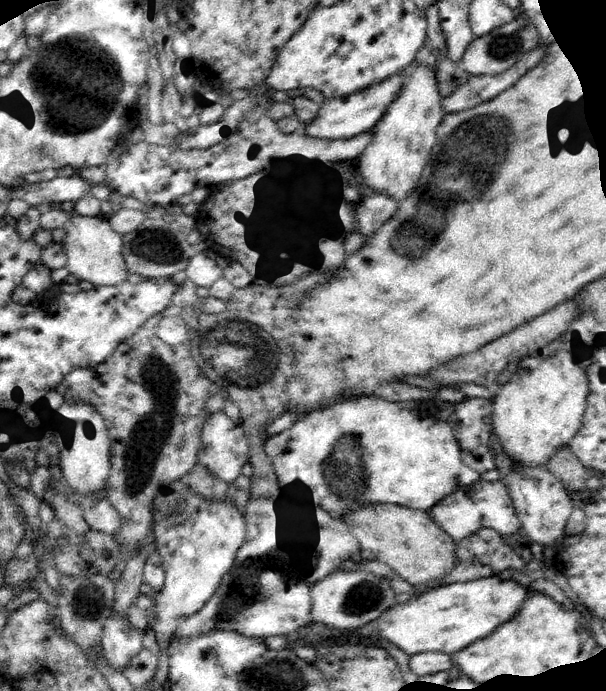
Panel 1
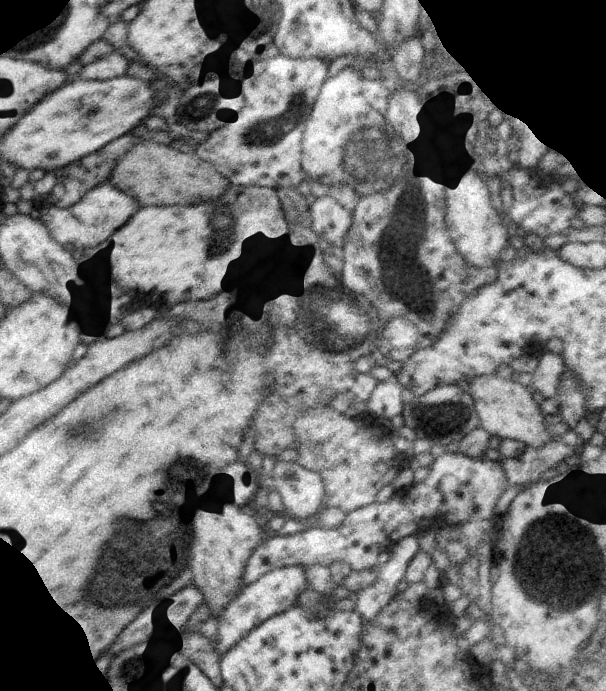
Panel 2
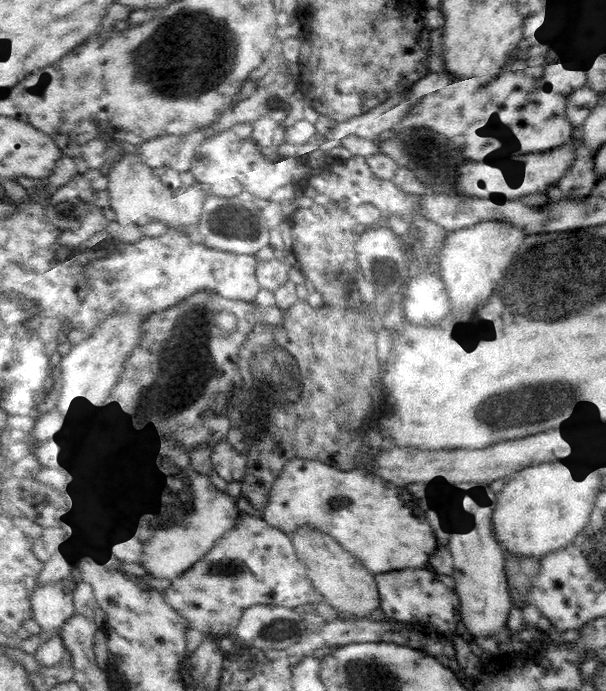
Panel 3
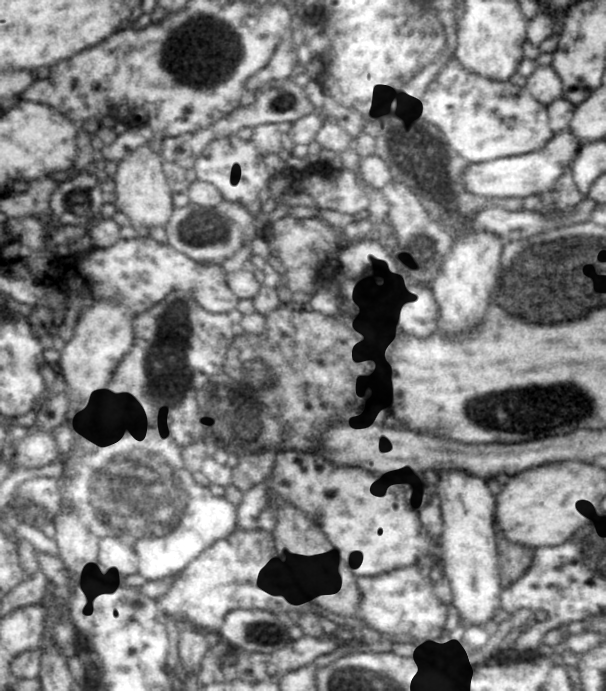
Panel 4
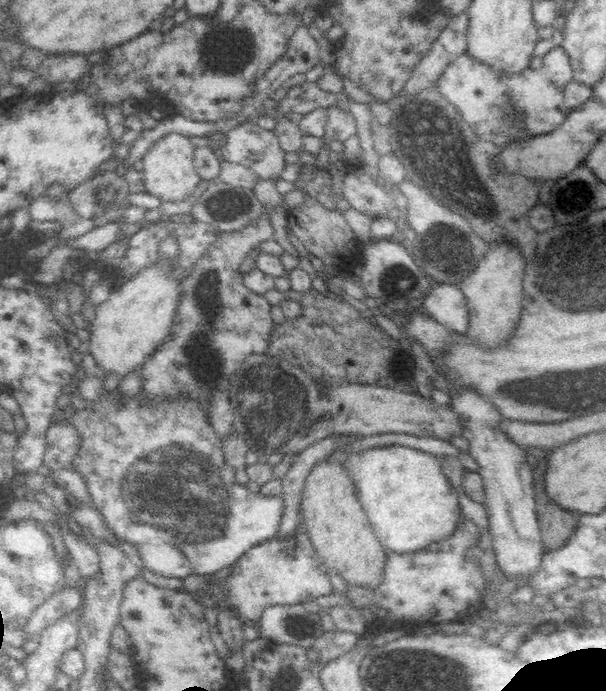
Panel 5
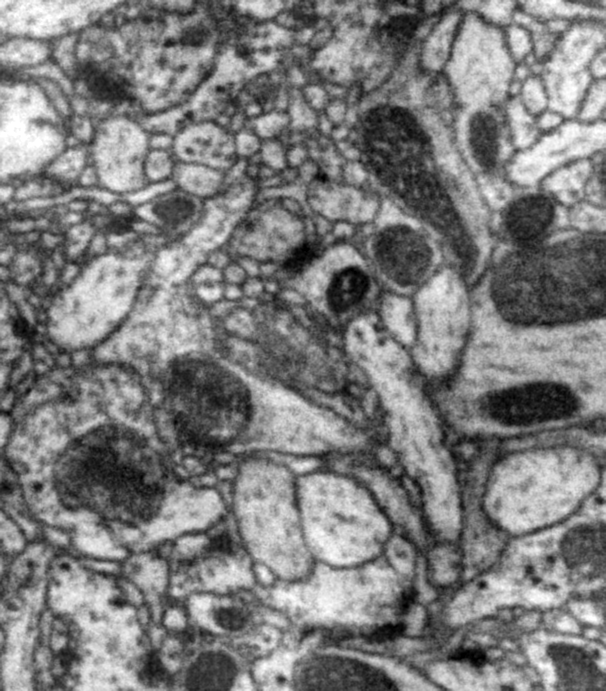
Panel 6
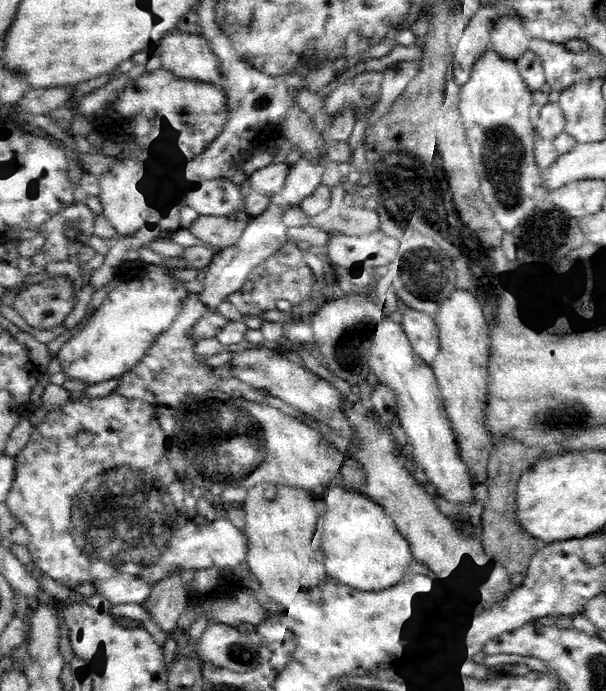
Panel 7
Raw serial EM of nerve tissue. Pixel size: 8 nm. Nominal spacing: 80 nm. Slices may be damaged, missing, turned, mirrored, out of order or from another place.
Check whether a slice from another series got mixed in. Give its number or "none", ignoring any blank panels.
none

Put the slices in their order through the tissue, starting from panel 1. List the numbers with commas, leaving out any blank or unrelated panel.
1, 2, 3, 4, 5, 6, 7

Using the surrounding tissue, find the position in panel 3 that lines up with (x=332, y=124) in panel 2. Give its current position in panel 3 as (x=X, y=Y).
(x=173, y=539)

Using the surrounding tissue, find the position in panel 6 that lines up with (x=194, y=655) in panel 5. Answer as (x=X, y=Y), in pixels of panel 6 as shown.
(x=116, y=639)

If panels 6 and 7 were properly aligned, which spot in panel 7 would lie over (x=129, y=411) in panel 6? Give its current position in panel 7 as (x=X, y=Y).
(x=141, y=451)

